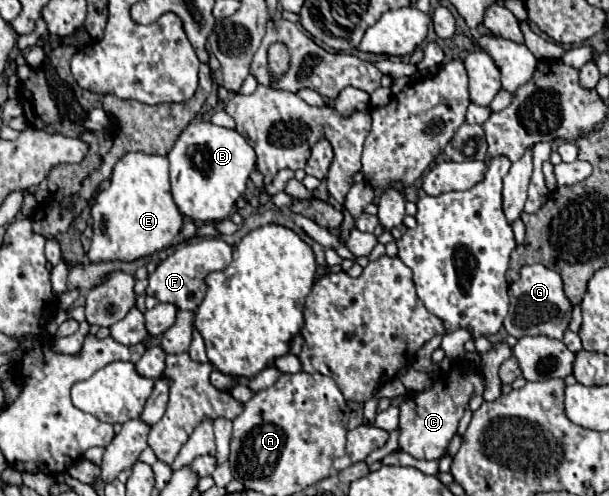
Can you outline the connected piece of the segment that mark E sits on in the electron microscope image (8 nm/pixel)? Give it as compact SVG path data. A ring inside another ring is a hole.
M142 151L126 153L112 171L110 185L96 193L92 207L92 245L88 251L90 261L134 261L166 249L180 233L184 215L176 207L170 181L168 159L162 155L148 155Z

